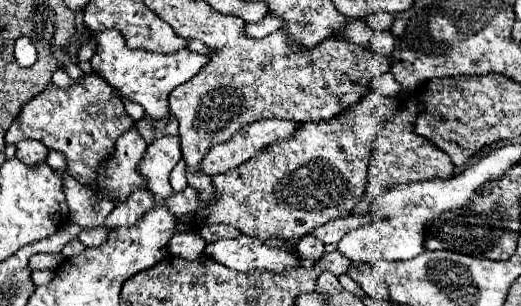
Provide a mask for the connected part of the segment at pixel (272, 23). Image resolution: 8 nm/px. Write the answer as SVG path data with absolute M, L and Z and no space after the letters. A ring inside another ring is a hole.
M264 16L260 22L256 24L246 24L244 26L244 32L250 36L250 38L264 38L272 32L276 32L278 28L282 28L282 18L276 18L276 16Z

